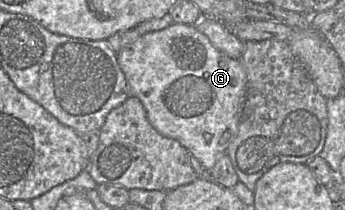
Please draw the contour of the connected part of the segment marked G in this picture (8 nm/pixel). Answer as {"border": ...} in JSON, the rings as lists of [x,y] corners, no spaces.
{"border":[[[173,23],[162,30],[148,32],[138,37],[135,41],[118,52],[117,58],[119,66],[127,80],[129,96],[135,96],[141,101],[150,124],[161,135],[177,140],[188,150],[191,156],[195,157],[202,164],[207,173],[209,173],[214,167],[218,157],[226,153],[228,146],[237,136],[247,89],[247,75],[241,61],[239,59],[233,59],[215,48],[209,38],[199,32],[195,25],[177,23]]]}

